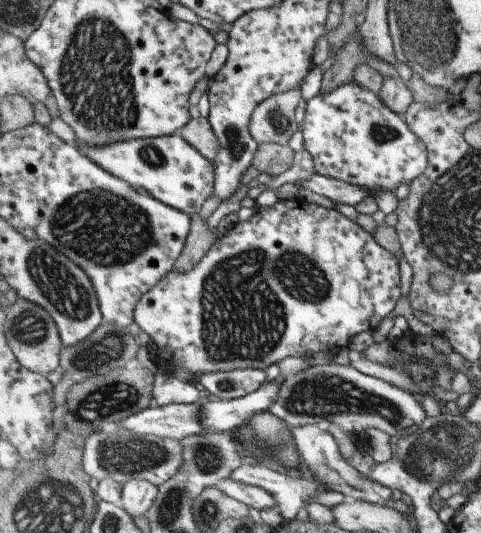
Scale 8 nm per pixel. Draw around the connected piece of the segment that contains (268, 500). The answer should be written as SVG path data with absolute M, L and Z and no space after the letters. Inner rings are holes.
M230 477L222 480L218 487L226 492L228 496L232 496L232 498L236 498L236 500L258 511L267 508L277 509L278 502L276 502L274 496L272 496L268 490L264 490L264 488L240 484L240 482L236 482L236 480L232 480Z

